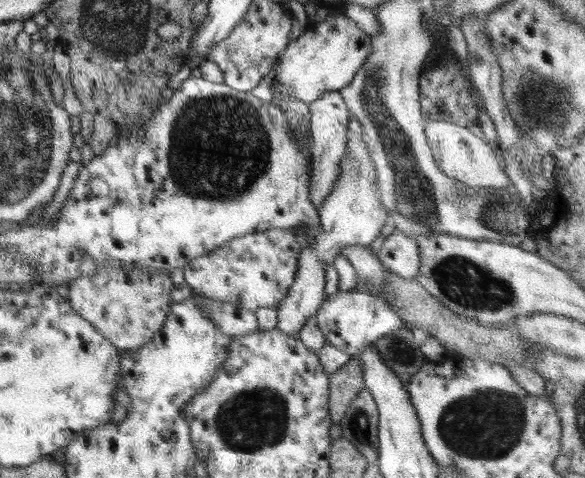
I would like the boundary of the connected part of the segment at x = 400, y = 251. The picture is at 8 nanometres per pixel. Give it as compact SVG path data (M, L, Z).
M394 230L384 238L378 251L381 263L402 278L416 279L420 270L420 247L415 237Z

